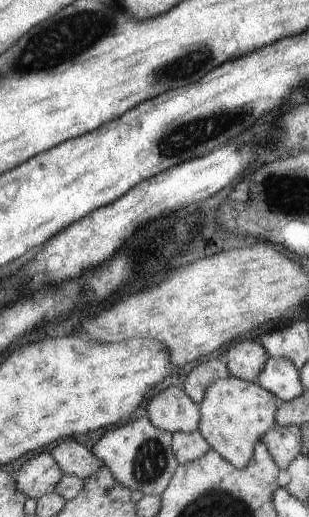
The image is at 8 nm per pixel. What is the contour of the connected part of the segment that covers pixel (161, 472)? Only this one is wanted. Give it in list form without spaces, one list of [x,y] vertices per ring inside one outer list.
[[[146,416],[124,421],[119,427],[103,432],[96,443],[88,444],[92,453],[102,462],[102,466],[109,469],[117,482],[128,489],[139,491],[143,496],[164,492],[178,466],[172,451],[172,434],[156,429]]]

